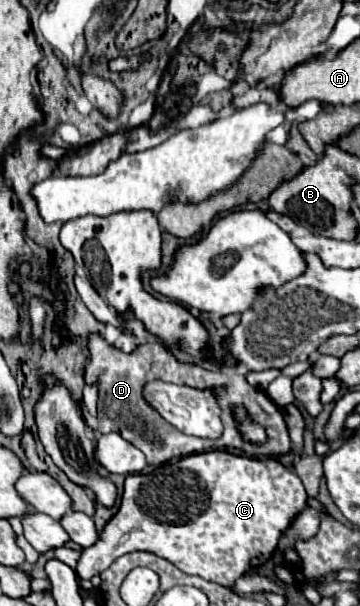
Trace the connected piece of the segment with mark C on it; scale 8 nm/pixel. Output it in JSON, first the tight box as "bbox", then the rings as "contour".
{"bbox":[74,450,306,590],"contour":[[[224,450],[184,456],[178,462],[154,468],[150,474],[130,474],[124,484],[122,506],[118,514],[100,532],[100,542],[82,550],[74,568],[76,578],[90,580],[102,574],[118,556],[130,552],[150,552],[180,568],[184,574],[200,576],[208,582],[234,590],[234,582],[248,570],[262,566],[276,552],[280,536],[306,508],[306,490],[294,470],[284,468],[274,458],[246,458]]]}

